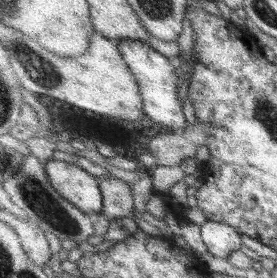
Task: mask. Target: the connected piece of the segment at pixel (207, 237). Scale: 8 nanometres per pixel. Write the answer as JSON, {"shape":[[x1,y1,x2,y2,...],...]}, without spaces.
{"shape":[[210,219,202,226,203,241,214,257,229,258,242,249,242,233,231,225]]}

